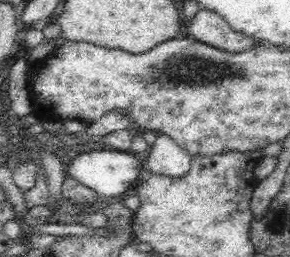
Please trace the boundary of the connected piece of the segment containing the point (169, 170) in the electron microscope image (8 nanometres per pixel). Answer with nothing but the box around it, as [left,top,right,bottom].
[148,132,191,179]

